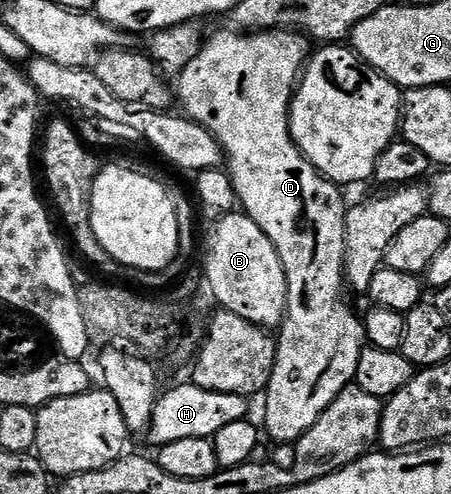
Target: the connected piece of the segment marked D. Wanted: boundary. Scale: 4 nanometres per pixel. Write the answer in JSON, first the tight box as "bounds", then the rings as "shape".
{"bounds":[177,29,365,445],"shape":[[[274,29],[254,33],[226,30],[217,32],[212,39],[210,36],[200,46],[193,61],[185,65],[177,77],[177,99],[183,102],[182,110],[186,118],[200,123],[221,145],[224,156],[229,160],[229,174],[235,186],[238,206],[249,218],[257,221],[257,225],[261,225],[265,237],[273,241],[281,257],[287,282],[287,316],[277,331],[275,364],[267,382],[263,419],[267,422],[266,438],[268,435],[276,439],[275,443],[279,445],[294,445],[314,425],[317,417],[329,409],[337,393],[352,386],[357,373],[357,361],[365,346],[363,319],[355,316],[354,309],[343,300],[348,204],[343,203],[343,195],[339,192],[342,190],[326,179],[299,152],[299,146],[291,139],[291,96],[295,94],[313,51],[307,36],[297,31]]]}

